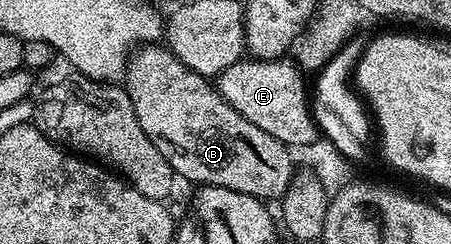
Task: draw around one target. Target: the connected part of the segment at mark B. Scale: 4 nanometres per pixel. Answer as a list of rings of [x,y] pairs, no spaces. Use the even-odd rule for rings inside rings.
[[[157,44],[139,46],[127,60],[124,90],[129,94],[141,129],[181,180],[184,178],[193,185],[235,189],[236,193],[248,193],[263,201],[278,201],[294,179],[296,166],[290,156],[291,148],[264,133],[264,129],[256,129],[248,117],[240,117],[205,76],[188,69],[169,48]]]

